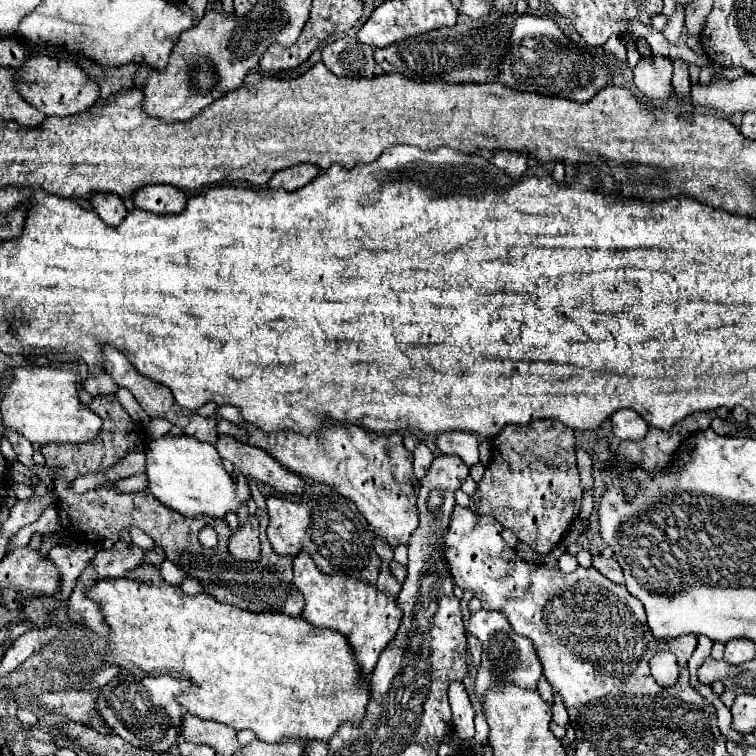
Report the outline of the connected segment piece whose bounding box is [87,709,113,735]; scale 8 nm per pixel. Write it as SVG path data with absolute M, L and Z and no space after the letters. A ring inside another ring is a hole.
M97 709L93 711L93 717L91 717L91 721L87 723L87 727L95 729L95 731L99 731L99 733L103 733L103 735L111 735L111 733L113 733L113 729L107 725L107 721L101 717L101 713L99 713Z

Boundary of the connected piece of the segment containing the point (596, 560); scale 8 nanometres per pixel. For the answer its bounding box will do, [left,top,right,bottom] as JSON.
[593,557,625,583]

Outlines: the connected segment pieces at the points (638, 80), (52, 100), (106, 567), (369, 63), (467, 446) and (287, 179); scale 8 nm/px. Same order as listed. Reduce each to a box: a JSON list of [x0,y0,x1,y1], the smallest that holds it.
[[633,57,673,101],[19,53,99,115],[89,540,143,581],[321,39,375,79],[437,431,479,467],[269,163,321,191]]

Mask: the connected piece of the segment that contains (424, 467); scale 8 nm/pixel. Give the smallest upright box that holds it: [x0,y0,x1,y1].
[413,443,431,479]

